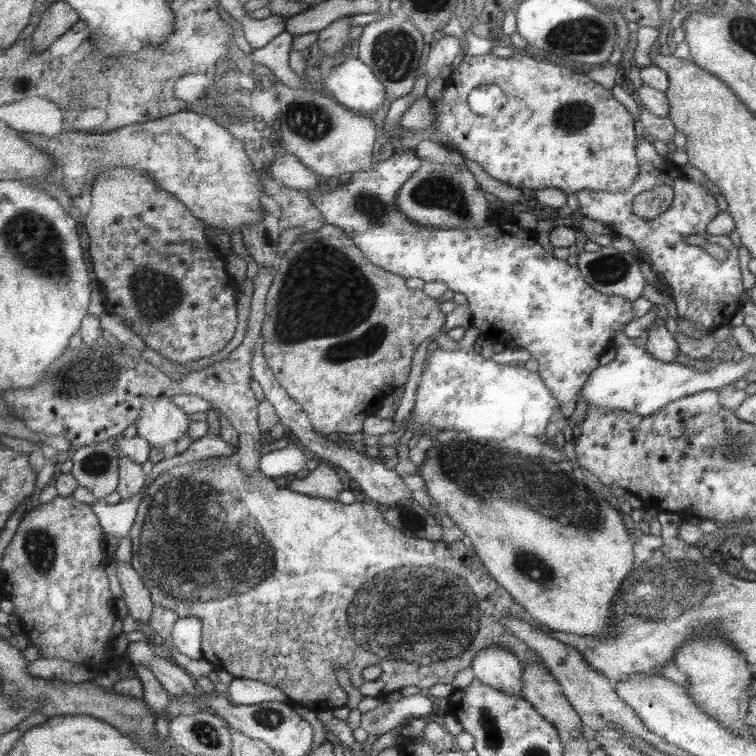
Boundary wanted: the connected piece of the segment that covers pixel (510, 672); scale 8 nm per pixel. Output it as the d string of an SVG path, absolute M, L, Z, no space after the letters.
M490 646L476 653L472 672L477 681L495 687L505 695L521 696L523 666L507 646Z

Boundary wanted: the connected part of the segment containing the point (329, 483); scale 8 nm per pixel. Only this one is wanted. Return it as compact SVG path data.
M318 460L318 464L311 472L302 479L293 479L287 482L289 491L296 491L298 494L309 495L329 500L336 500L339 493L343 491L343 484L335 471L333 465L323 460Z

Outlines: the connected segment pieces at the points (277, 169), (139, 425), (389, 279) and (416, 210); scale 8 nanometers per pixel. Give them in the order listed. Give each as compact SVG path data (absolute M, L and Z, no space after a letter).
M292 154L274 159L268 166L268 173L279 183L294 191L312 190L320 181L319 176Z
M158 396L145 401L134 422L136 436L149 443L150 448L165 448L167 444L179 440L187 432L187 416L169 397Z
M324 224L314 232L307 231L297 237L297 241L285 252L275 266L274 278L266 293L264 304L264 317L260 330L262 338L261 351L266 365L271 369L273 378L279 386L299 405L305 413L313 432L320 432L322 435L330 433L351 434L361 431L361 424L366 416L375 415L380 403L393 394L395 388L403 386L409 382L409 374L413 374L413 354L417 354L417 347L422 342L429 342L429 338L434 339L438 349L443 351L453 351L457 349L457 341L451 340L445 332L445 315L439 309L440 302L437 299L429 298L421 290L409 290L407 284L403 284L403 277L391 274L374 266L360 252L360 248L344 234L340 227L333 227Z
M421 160L420 168L400 186L396 204L400 208L401 215L408 216L409 220L413 220L419 227L441 230L481 229L485 227L487 218L491 218L494 214L487 208L483 192L474 176L463 164L452 166Z

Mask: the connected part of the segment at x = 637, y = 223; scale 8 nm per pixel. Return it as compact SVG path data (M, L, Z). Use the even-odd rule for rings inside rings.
M642 140L641 144L637 145L635 153L640 173L634 184L625 192L587 189L577 191L575 196L579 203L580 214L589 220L609 225L614 236L630 239L639 252L645 252L649 256L651 266L657 274L657 281L666 287L679 318L688 320L691 326L695 323L705 328L730 324L729 320L733 312L739 308L743 292L737 266L738 248L731 244L727 235L711 236L705 232L707 224L717 216L713 196L704 186L695 186L687 182L683 174L675 168L675 164L655 154L653 146L648 141ZM661 184L673 191L668 210L653 220L637 217L632 205L634 196L649 190L651 186ZM691 235L702 236L707 243L721 246L727 252L727 258L718 261L699 246L685 244L685 237Z

